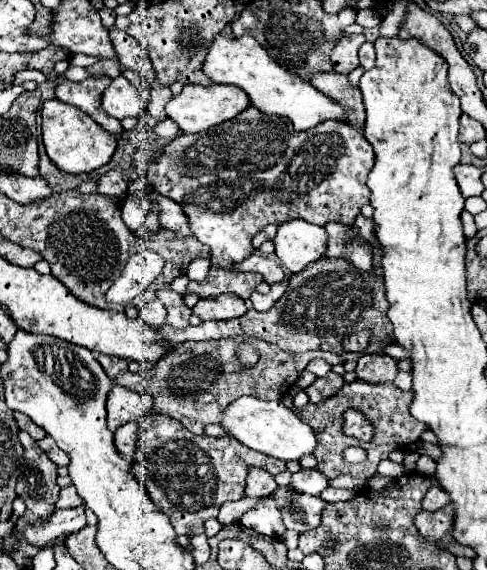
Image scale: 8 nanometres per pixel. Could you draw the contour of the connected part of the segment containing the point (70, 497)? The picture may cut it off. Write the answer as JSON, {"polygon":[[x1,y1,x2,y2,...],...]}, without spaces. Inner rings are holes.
{"polygon":[[74,484,68,486,68,488,62,488,56,508,76,508,76,506,82,506,82,498,78,496]]}

